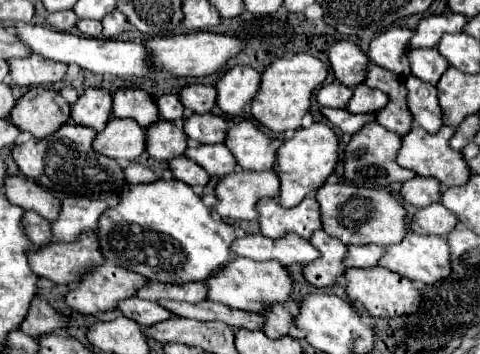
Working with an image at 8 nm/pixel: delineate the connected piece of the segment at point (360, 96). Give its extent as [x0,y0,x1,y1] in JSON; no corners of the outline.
[346,84,388,114]

